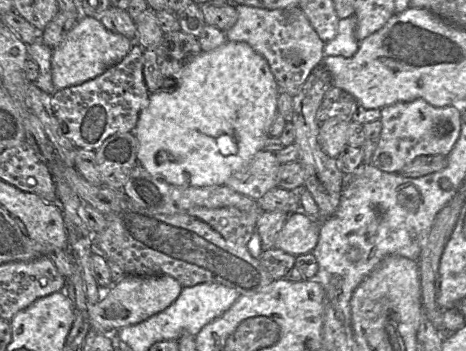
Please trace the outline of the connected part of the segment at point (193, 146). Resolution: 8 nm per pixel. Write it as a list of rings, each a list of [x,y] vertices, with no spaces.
[[[226,41],[212,51],[200,52],[189,60],[173,78],[179,79],[179,87],[172,92],[150,94],[148,106],[139,114],[136,127],[132,131],[139,143],[137,154],[138,163],[142,165],[152,177],[171,185],[195,187],[224,185],[234,173],[246,167],[257,152],[263,150],[266,140],[271,137],[270,129],[278,113],[277,97],[280,90],[270,66],[267,60],[255,52],[249,44],[245,42]]]

